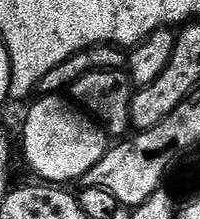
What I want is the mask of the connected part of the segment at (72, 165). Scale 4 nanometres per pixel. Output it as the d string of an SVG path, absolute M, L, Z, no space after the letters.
M46 95L37 100L24 119L25 161L32 166L34 174L41 175L44 178L41 180L52 185L68 185L71 179L83 180L84 174L94 169L108 152L109 136L104 134L95 119L67 98Z

